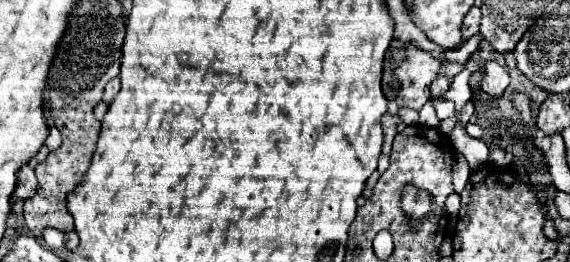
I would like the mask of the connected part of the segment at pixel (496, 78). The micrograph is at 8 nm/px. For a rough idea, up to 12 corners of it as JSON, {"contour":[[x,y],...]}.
{"contour":[[484,62],[482,90],[498,100],[510,82],[506,68]]}

